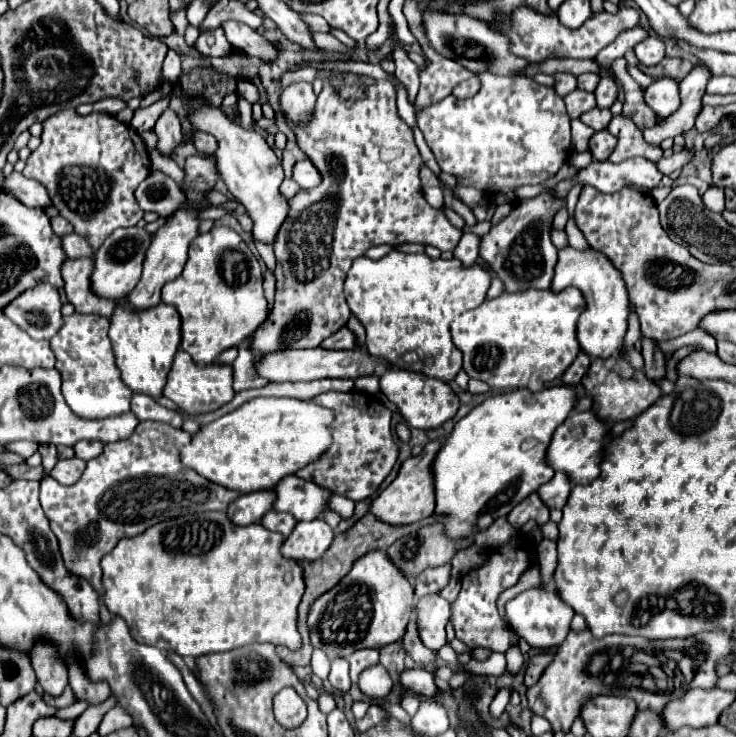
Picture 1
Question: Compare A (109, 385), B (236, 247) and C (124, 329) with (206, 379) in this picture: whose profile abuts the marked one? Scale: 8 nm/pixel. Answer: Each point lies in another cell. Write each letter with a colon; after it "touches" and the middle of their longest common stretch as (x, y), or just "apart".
A: apart
B: touches (192, 360)
C: touches (169, 371)

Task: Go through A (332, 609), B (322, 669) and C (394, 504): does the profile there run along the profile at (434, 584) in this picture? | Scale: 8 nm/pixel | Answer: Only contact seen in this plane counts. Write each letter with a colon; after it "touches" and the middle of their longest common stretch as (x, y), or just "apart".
A: touches (413, 589)
B: apart
C: apart

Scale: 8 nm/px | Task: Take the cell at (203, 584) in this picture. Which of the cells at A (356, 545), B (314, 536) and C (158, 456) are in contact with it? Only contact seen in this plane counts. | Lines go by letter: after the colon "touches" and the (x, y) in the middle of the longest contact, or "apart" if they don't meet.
A: touches (297, 614)
B: touches (282, 555)
C: touches (141, 533)

